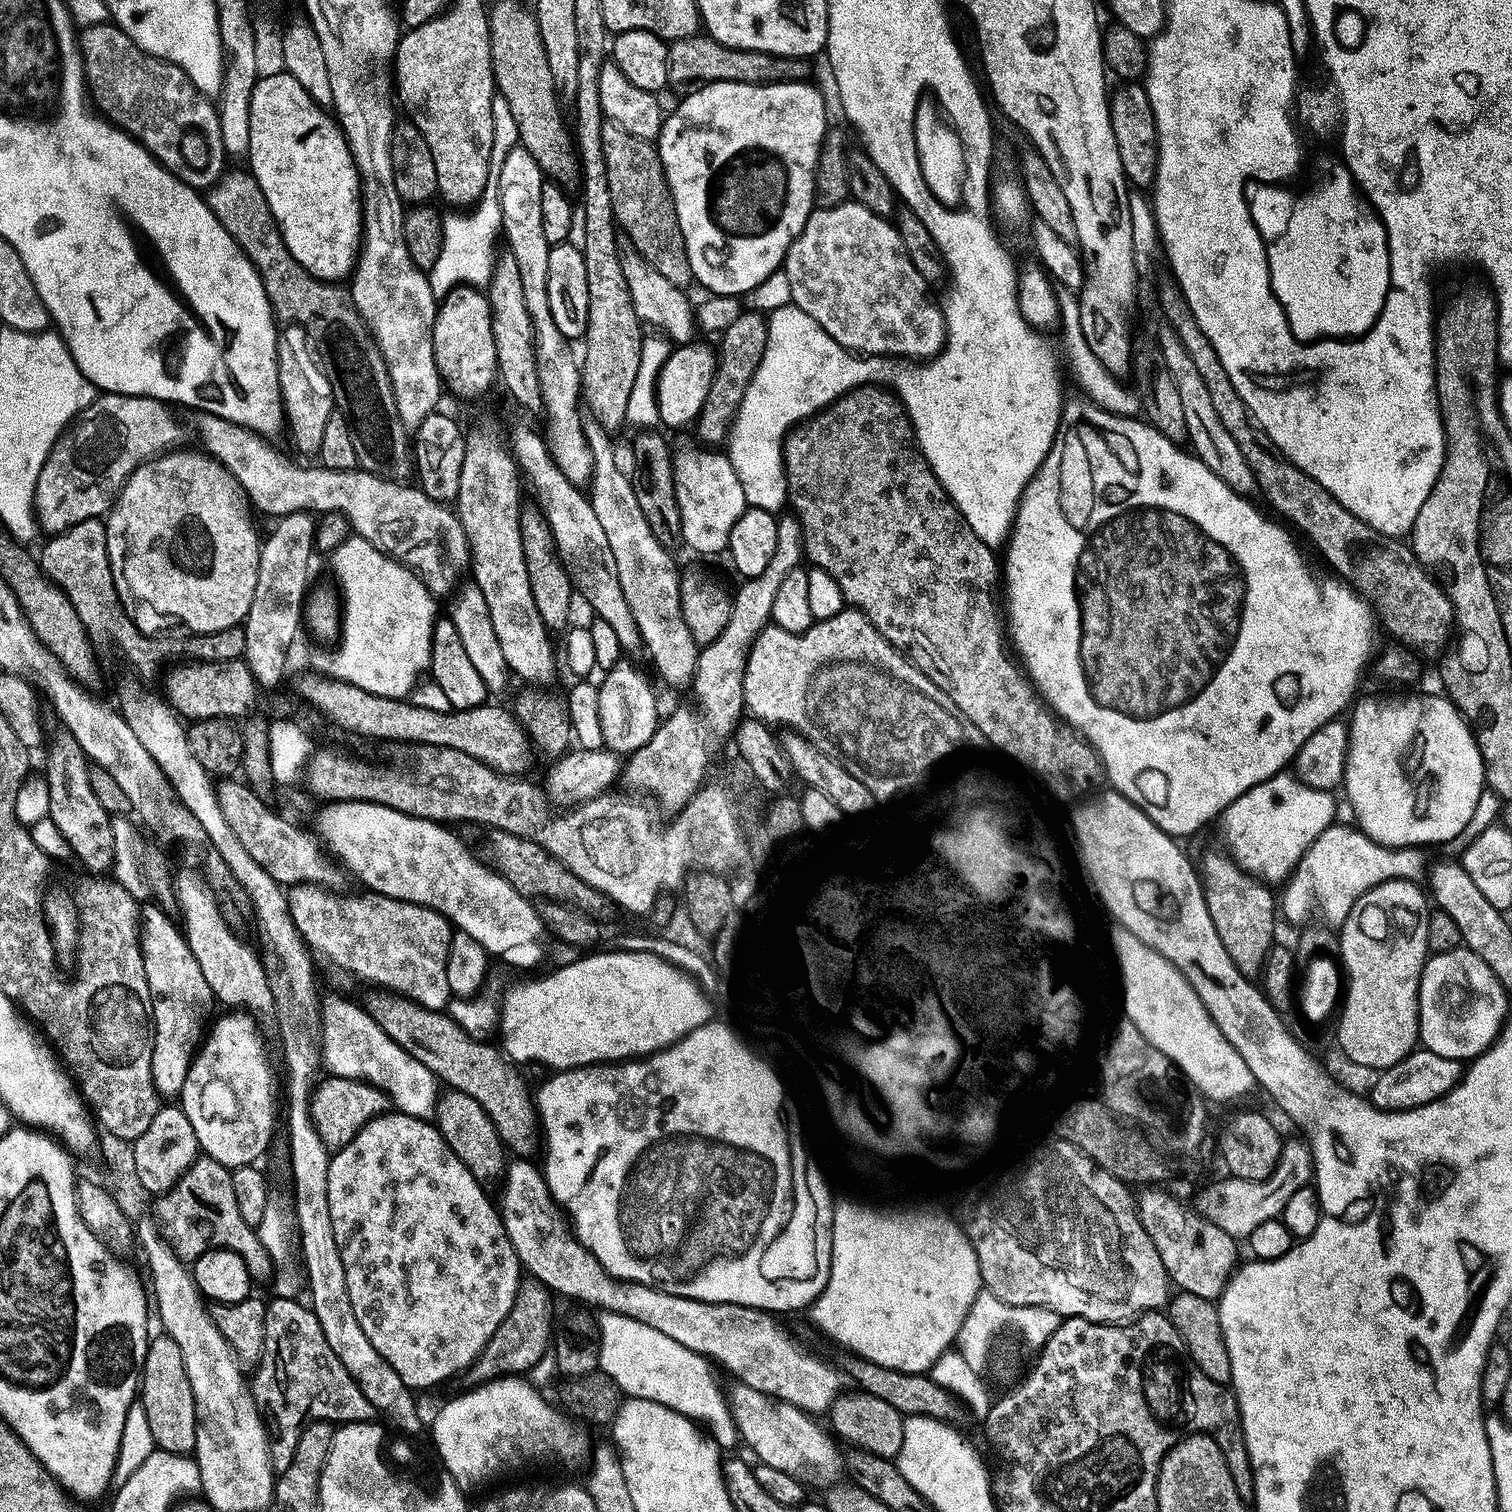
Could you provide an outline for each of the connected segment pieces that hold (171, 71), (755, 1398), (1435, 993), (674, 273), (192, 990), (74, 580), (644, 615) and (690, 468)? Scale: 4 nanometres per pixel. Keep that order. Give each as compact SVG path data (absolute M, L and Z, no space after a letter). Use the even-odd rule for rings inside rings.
M110 22L83 29L82 51L91 95L111 123L144 145L160 165L191 188L211 189L225 176L226 153L217 105L196 89L177 64L143 52Z
M741 1384L735 1387L728 1397L737 1433L741 1441L750 1446L763 1467L804 1480L810 1477L818 1484L828 1485L828 1488L835 1487L843 1481L841 1478L847 1473L845 1455L838 1450L837 1441L827 1432L828 1437L816 1425L819 1423L813 1417L752 1387Z
M1461 946L1441 956L1433 955L1420 976L1420 1039L1423 1047L1442 1058L1461 1062L1471 1062L1477 1056L1483 1056L1499 1040L1505 1024L1509 1023L1508 996L1509 989L1496 977L1494 970L1478 958L1478 954Z
M608 122L605 123L604 128L604 168L608 171L608 176L606 176L607 187L610 190L610 194L613 195L613 214L615 216L615 222L618 225L619 231L626 233L631 242L640 252L642 258L658 270L658 274L662 274L663 277L668 278L670 282L676 288L687 289L687 284L691 285L693 283L692 278L692 267L690 266L690 258L688 257L688 251L686 250L686 238L682 238L682 230L680 229L680 223L678 222L678 214L676 213L676 203L672 197L672 191L668 188L668 179L664 173L664 163L660 160L660 154L655 143L638 138L634 134L630 134L622 126Z
M148 906L142 912L140 931L148 978L148 1005L155 1034L152 1076L157 1092L168 1100L174 1096L179 1097L184 1091L186 1078L206 1032L206 1018L216 1007L216 999L183 931L178 926L176 928L164 911Z
M101 519L87 520L62 535L55 535L48 541L50 542L45 546L44 553L38 556L41 571L76 608L93 647L102 648L114 642L116 647L124 650L127 660L136 664L143 677L140 678L145 683L157 678L160 666L166 660L180 658L176 660L222 663L244 658L246 629L242 626L220 631L214 635L183 634L184 636L176 638L162 636L152 639L142 634L120 604L118 592L120 588L114 579L112 563L108 557L108 525Z
M595 420L585 423L587 442L594 454L595 470L590 485L590 499L602 530L606 533L608 551L615 560L619 584L638 623L644 648L659 674L672 686L686 680L686 670L680 661L696 650L696 643L683 616L681 573L670 556L671 551L654 536L640 508L633 479L622 472L613 437Z
M686 448L674 458L675 488L682 520L680 538L692 551L714 556L727 551L730 534L745 515L748 503L741 479L727 453L701 449Z

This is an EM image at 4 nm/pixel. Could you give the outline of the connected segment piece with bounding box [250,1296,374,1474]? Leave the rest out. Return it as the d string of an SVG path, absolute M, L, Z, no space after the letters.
M286 1296L271 1301L266 1314L266 1343L260 1365L253 1373L250 1382L256 1409L264 1419L268 1430L268 1445L272 1455L272 1471L279 1474L290 1470L290 1462L294 1462L294 1454L298 1450L298 1442L302 1442L302 1434L311 1424L366 1424L373 1419L374 1405L367 1400L359 1389L359 1383L350 1376L350 1371L342 1366L334 1351L326 1342L322 1326L307 1303L298 1304Z

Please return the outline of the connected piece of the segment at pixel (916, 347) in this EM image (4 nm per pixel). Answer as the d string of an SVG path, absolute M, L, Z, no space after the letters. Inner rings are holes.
M853 200L812 212L803 234L788 251L784 271L790 278L792 304L814 318L851 353L924 362L939 356L947 344L943 307L934 302L930 294L932 286L910 260L897 227Z

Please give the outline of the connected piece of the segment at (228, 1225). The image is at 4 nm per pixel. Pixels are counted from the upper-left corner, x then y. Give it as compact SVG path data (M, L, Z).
M201 1155L190 1170L164 1196L155 1201L154 1219L160 1239L168 1244L185 1266L191 1266L208 1252L233 1252L246 1262L253 1281L264 1284L274 1273L272 1256L264 1248L259 1235L242 1219L238 1198L234 1195L233 1169Z

